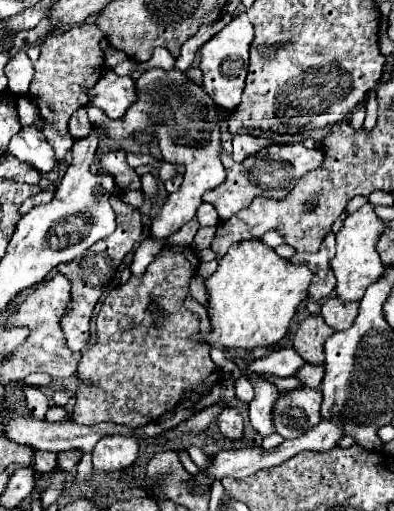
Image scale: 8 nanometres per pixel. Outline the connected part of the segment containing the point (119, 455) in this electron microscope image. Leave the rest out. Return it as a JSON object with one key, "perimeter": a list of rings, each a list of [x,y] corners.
{"perimeter":[[[107,435],[93,449],[95,471],[121,471],[139,455],[139,441],[125,435]]]}

